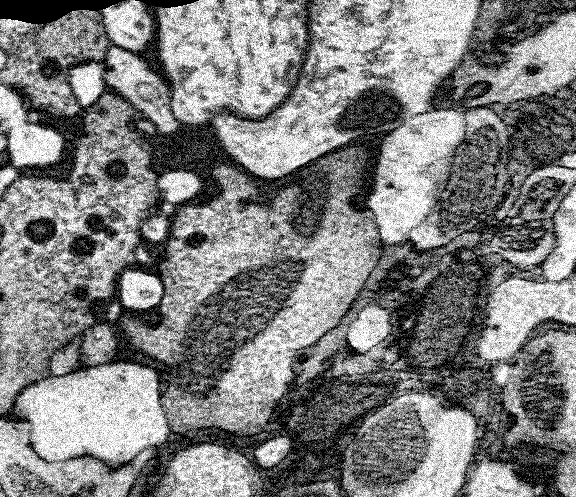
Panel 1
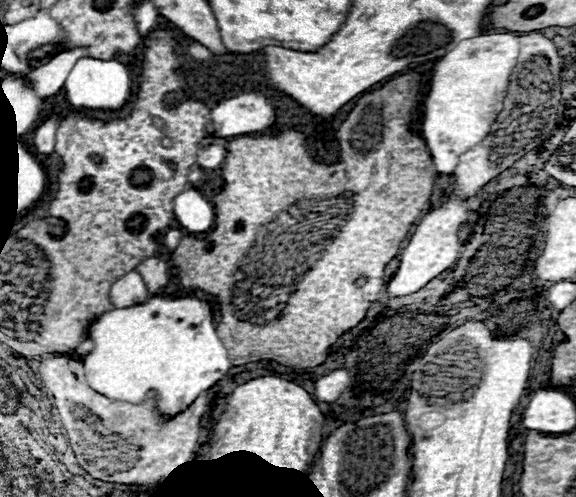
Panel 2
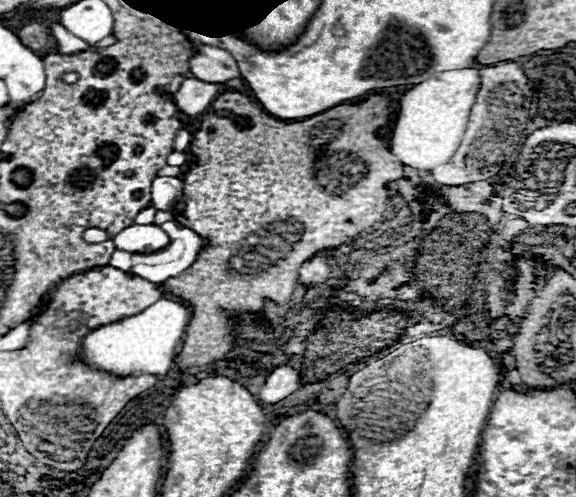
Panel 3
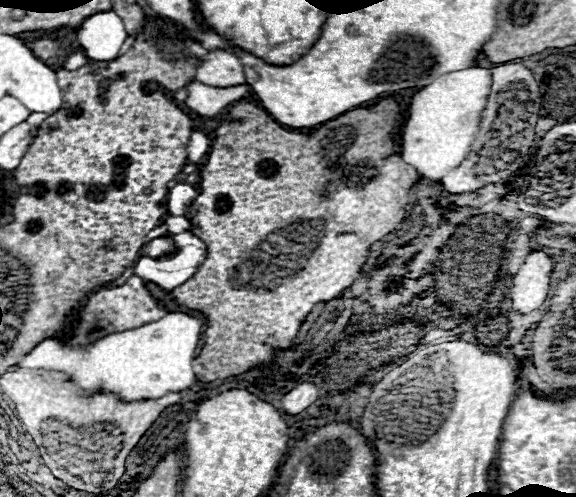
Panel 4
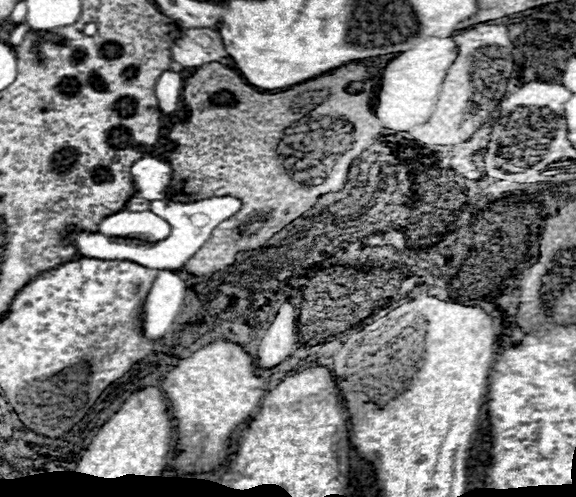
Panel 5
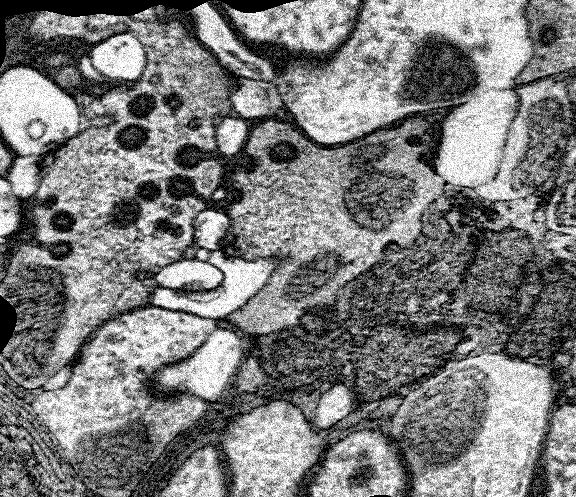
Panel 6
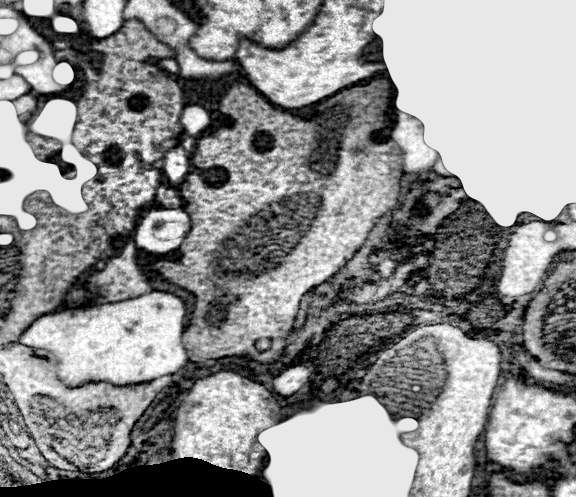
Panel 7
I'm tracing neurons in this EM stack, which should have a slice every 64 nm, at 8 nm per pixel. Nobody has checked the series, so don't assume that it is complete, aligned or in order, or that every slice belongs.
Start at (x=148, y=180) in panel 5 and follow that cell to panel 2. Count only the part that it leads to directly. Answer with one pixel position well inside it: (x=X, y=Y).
(x=212, y=157)

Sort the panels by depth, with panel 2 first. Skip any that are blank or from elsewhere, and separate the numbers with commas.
2, 1, 7, 4, 3, 6, 5

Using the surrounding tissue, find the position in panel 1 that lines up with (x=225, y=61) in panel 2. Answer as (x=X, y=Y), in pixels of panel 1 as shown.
(x=172, y=134)

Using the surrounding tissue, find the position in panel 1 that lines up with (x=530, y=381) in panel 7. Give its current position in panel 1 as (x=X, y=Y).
(x=512, y=442)

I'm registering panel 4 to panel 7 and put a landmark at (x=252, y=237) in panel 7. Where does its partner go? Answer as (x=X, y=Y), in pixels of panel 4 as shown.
(x=259, y=262)

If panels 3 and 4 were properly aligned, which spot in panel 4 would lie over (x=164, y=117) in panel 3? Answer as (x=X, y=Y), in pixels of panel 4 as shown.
(x=176, y=125)

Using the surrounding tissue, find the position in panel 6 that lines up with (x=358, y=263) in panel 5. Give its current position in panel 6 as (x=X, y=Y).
(x=418, y=313)

